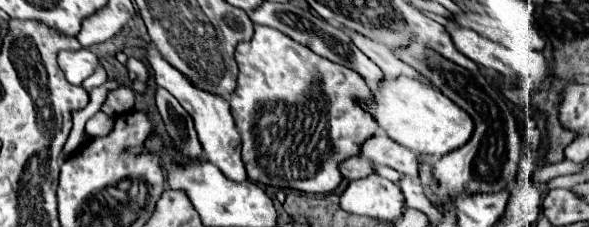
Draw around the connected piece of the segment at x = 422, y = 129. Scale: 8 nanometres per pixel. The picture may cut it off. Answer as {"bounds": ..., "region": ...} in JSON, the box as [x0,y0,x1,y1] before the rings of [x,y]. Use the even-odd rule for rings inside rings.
{"bounds":[358,75,474,157],"region":[[[404,75],[396,79],[384,77],[384,83],[372,89],[372,97],[358,103],[364,111],[370,111],[370,115],[376,119],[380,129],[384,129],[384,133],[390,139],[394,139],[402,147],[416,151],[418,155],[428,153],[442,157],[462,147],[470,139],[474,129],[472,119],[464,109],[456,107],[456,103],[448,101],[448,97],[444,97],[430,85]]]}

